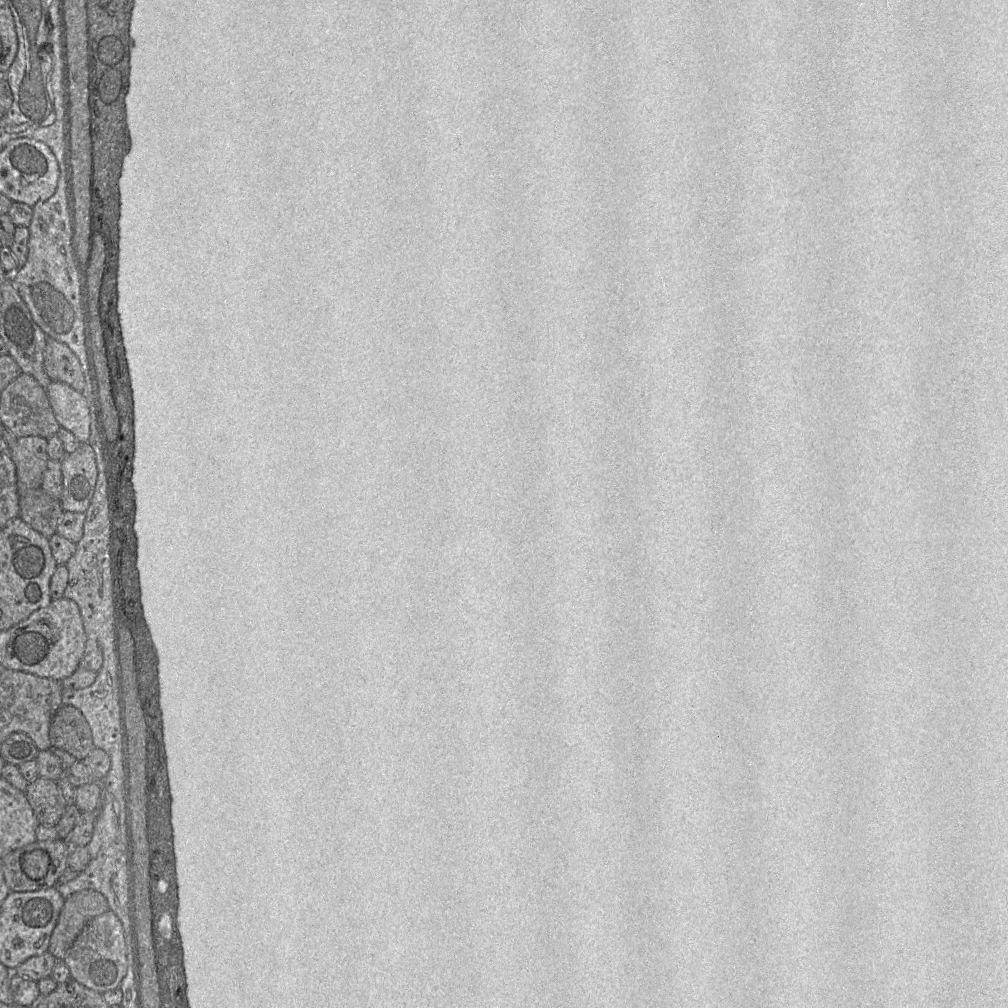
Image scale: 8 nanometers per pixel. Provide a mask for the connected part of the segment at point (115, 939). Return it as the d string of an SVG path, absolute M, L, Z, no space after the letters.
M108 910L89 921L63 961L69 968L71 978L86 988L104 994L119 987L127 972L126 944L119 918Z

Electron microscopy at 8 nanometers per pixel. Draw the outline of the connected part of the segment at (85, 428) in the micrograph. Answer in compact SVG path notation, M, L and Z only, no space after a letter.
M51 381L46 391L59 425L70 431L80 443L86 443L90 434L90 411L83 394L57 381Z

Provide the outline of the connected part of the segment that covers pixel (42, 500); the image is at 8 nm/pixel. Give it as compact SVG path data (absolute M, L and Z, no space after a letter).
M38 488L21 495L19 507L19 517L31 528L48 538L57 534L57 527L64 514L61 499Z

